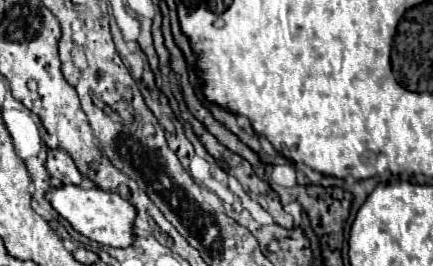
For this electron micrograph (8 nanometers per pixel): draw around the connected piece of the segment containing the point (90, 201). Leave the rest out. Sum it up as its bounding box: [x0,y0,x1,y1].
[46,184,136,248]

